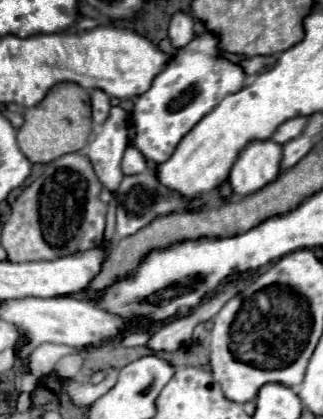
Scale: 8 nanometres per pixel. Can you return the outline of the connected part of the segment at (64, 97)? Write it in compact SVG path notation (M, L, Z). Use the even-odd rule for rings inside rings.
M57 83L45 99L23 111L23 125L17 131L17 143L31 163L51 163L53 159L79 151L91 135L91 103L89 91L75 83Z

